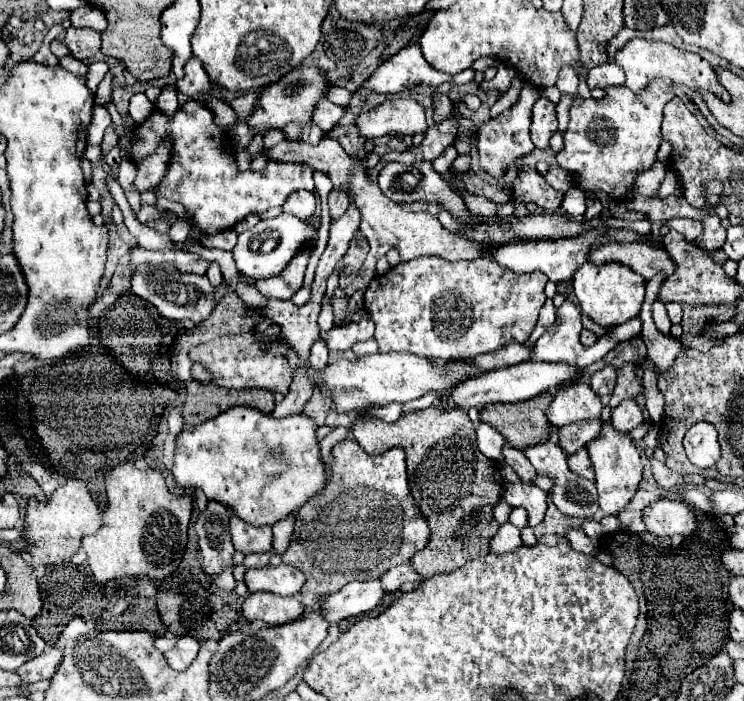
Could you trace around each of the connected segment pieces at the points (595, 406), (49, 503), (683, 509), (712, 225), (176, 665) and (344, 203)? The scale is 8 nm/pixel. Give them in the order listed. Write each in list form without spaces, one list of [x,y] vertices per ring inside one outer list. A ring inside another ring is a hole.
[[[576,382],[572,386],[560,388],[554,394],[554,400],[546,410],[546,416],[550,424],[566,426],[576,420],[600,418],[600,410],[602,410],[602,404],[596,392],[588,384]]]
[[[66,480],[64,486],[58,486],[46,502],[38,502],[36,498],[28,498],[26,514],[22,520],[24,544],[32,544],[36,548],[34,566],[54,566],[72,558],[78,548],[80,540],[86,534],[92,534],[100,528],[100,510],[94,504],[86,484],[82,480]]]
[[[658,500],[642,510],[646,532],[656,536],[690,536],[696,530],[694,512],[682,500]]]
[[[708,216],[702,224],[704,224],[704,232],[694,242],[704,250],[718,250],[726,238],[726,228],[720,224],[720,218]]]
[[[180,636],[176,646],[166,652],[166,660],[174,670],[186,670],[196,658],[198,648],[198,640],[192,640],[192,636]]]
[[[344,188],[340,190],[340,192],[330,192],[328,194],[328,206],[330,206],[330,218],[332,220],[336,220],[336,218],[340,218],[344,212],[346,212],[346,208],[348,208],[348,198],[344,196]]]

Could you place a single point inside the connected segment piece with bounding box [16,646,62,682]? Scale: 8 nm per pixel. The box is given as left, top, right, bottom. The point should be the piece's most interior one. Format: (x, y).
(40, 668)

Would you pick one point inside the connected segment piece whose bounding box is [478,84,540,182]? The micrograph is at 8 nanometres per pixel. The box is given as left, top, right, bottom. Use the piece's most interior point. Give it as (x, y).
(502, 140)

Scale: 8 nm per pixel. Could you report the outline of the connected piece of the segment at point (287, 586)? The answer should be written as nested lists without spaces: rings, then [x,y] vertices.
[[[290,564],[280,566],[264,566],[264,568],[250,568],[244,574],[244,582],[250,592],[266,590],[280,596],[294,596],[300,592],[304,584],[304,574]]]

